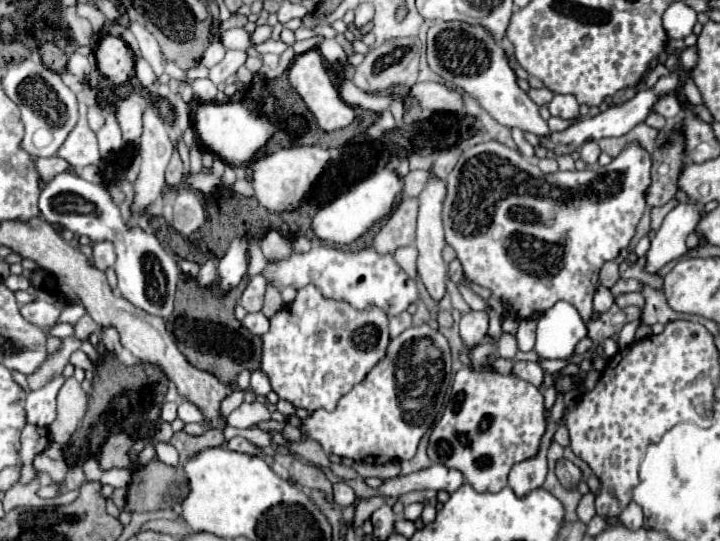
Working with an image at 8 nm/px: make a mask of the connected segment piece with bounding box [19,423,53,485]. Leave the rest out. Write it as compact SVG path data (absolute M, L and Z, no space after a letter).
M27 423L21 433L21 449L19 449L19 465L21 465L21 477L19 483L27 485L37 477L37 469L33 467L33 459L43 453L51 445L51 433L47 427L37 427Z

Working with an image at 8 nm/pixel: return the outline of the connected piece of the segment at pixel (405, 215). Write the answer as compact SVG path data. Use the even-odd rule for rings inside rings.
M403 197L397 211L387 219L383 229L373 239L373 249L381 255L393 253L397 247L413 245L415 241L415 219L417 219L417 199Z

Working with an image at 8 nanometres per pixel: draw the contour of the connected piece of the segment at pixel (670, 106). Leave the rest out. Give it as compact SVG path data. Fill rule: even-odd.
M665 95L653 105L653 111L661 113L665 119L673 119L677 117L677 113L681 113L681 103L675 95Z

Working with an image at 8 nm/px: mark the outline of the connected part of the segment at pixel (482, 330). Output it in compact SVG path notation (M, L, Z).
M469 311L459 321L461 339L467 347L475 347L489 329L489 315L485 311Z

